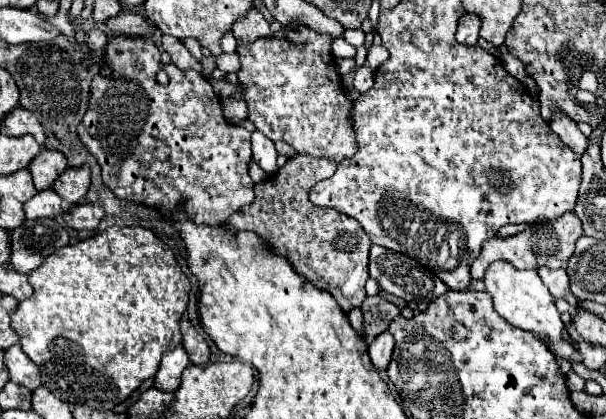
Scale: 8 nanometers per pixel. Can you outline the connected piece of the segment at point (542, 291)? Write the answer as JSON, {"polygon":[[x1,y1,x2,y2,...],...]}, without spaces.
{"polygon":[[495,261,493,265,487,267,483,283,485,283,485,291,493,297,495,311,501,313,501,317,505,317,505,321,509,321,511,325,515,325,519,329,531,331,539,339,551,343,561,357,565,357,569,361,581,361,579,353,575,349,571,349,569,343,561,341,561,331,563,331,565,325,559,317,559,311,553,303,553,297,551,297,549,289,543,285,537,271,533,271,533,269,519,271,509,261]]}

